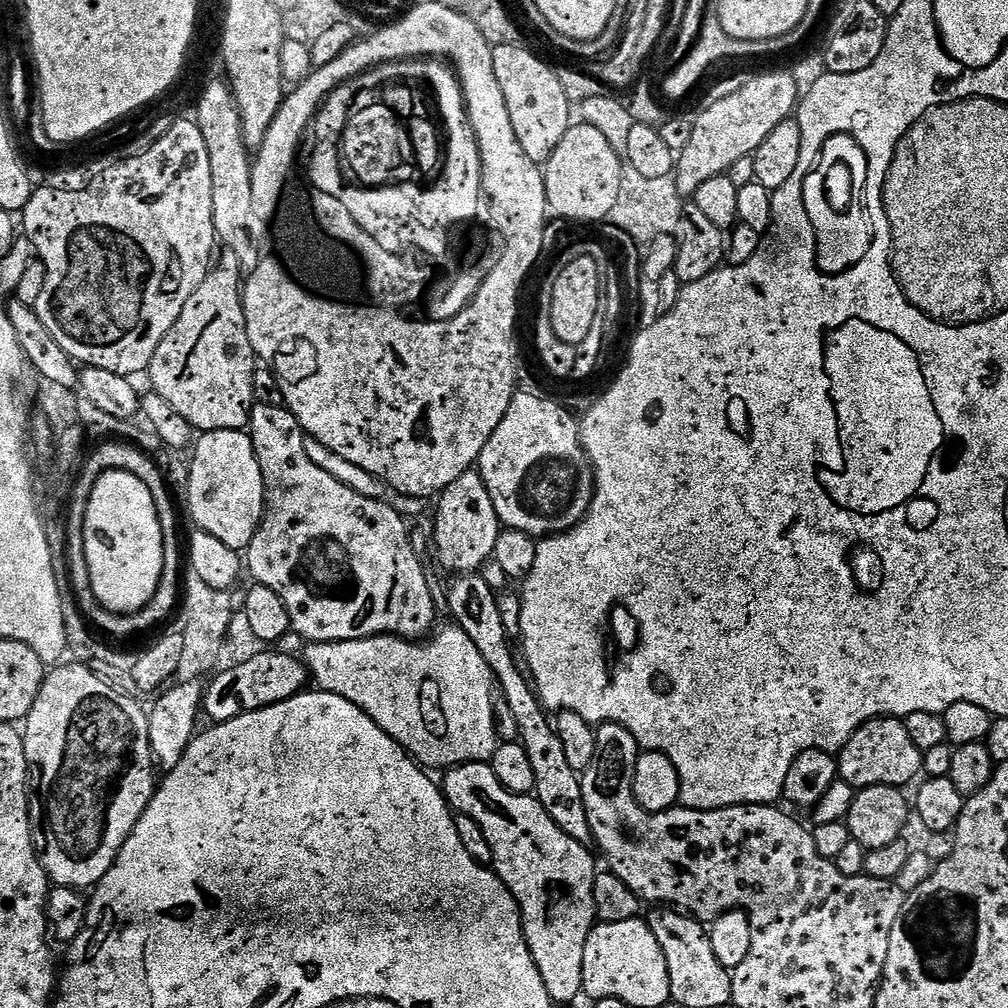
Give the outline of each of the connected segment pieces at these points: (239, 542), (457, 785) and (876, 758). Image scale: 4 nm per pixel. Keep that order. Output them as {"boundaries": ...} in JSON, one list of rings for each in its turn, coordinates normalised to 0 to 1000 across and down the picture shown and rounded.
{"boundaries":[[[[212,427],[201,430],[193,438],[190,452],[190,465],[187,468],[187,508],[190,511],[193,523],[197,527],[216,534],[216,538],[224,538],[224,542],[235,546],[245,545],[246,539],[258,525],[262,517],[262,475],[256,462],[254,447],[250,441],[250,434],[245,428]]],[[[487,757],[456,758],[452,762],[443,763],[439,770],[438,785],[445,799],[455,809],[465,810],[470,815],[474,815],[478,827],[482,827],[482,835],[486,835],[487,860],[514,895],[522,938],[526,938],[530,958],[534,958],[534,966],[538,966],[538,974],[542,974],[542,986],[546,986],[548,995],[552,998],[567,996],[571,991],[576,991],[579,982],[577,946],[581,946],[581,931],[585,931],[592,916],[589,875],[593,860],[587,854],[584,842],[555,821],[550,812],[542,808],[531,789],[515,790],[502,784],[502,780],[494,776]]],[[[887,710],[859,716],[831,747],[832,773],[838,774],[846,784],[863,780],[893,782],[901,778],[903,772],[914,769],[916,760],[917,751],[903,732],[898,715]]]]}

